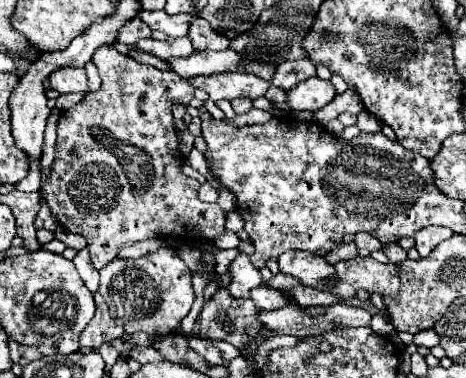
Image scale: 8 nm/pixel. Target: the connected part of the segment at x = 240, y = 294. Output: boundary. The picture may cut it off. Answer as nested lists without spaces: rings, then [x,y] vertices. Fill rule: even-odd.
[[[239,252],[237,258],[231,262],[229,274],[231,274],[231,284],[227,286],[227,290],[231,292],[233,298],[249,298],[249,290],[263,282],[259,270],[255,270],[249,256],[243,252]]]

